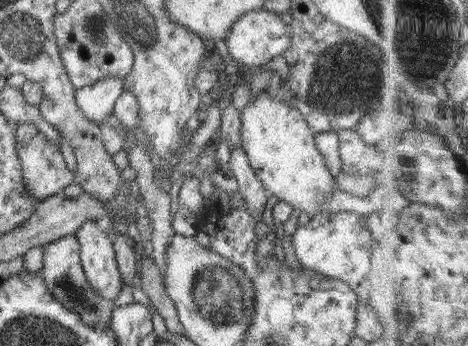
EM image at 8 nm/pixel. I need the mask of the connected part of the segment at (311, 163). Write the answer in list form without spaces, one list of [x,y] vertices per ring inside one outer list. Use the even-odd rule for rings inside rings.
[[[269,93],[251,99],[240,112],[241,116],[241,145],[247,154],[248,162],[253,168],[258,180],[263,183],[270,195],[275,195],[279,200],[290,203],[294,208],[301,209],[311,216],[324,211],[324,201],[336,192],[337,186],[334,176],[325,165],[321,152],[316,148],[314,135],[298,109],[290,106],[283,100],[269,97]]]

